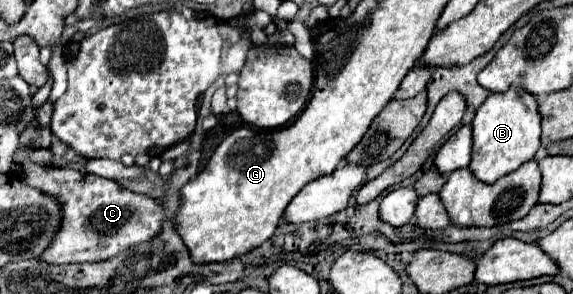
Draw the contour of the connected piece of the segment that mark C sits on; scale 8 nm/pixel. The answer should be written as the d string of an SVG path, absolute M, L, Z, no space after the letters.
M24 160L20 174L28 186L60 198L62 202L62 226L54 236L54 242L44 250L42 258L48 264L74 264L74 262L100 262L116 256L124 248L148 242L154 238L164 220L164 210L158 200L136 194L124 188L118 180L108 180L96 174L82 174L72 168L54 168Z

